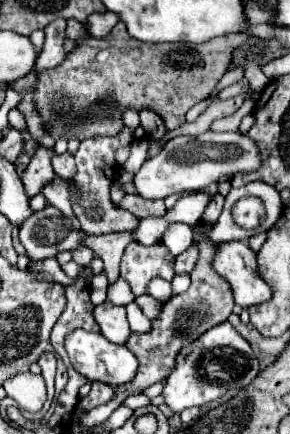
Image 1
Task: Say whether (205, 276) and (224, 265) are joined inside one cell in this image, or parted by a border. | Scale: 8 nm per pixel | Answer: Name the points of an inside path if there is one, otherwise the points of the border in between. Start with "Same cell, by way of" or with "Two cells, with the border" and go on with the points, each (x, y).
Two cells, with the border (219, 244), (216, 255), (213, 257), (213, 267), (222, 278), (229, 282), (235, 304)

